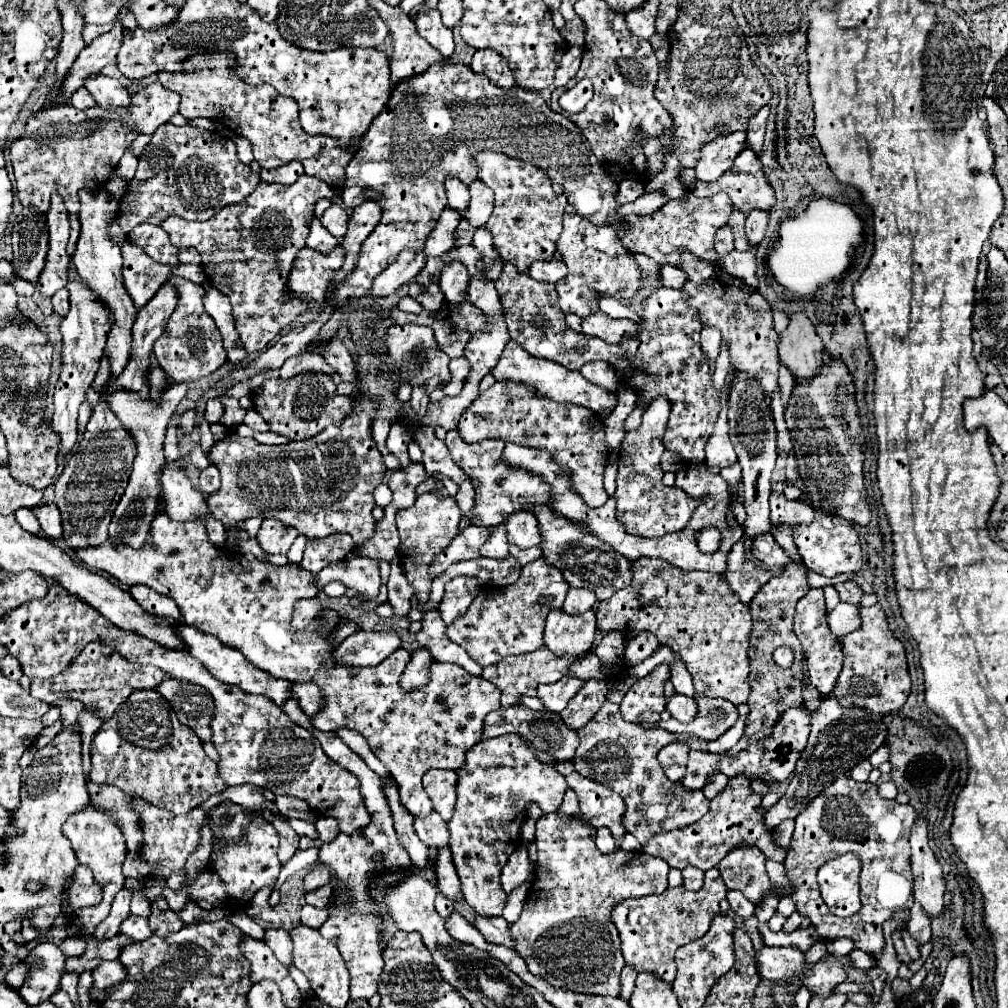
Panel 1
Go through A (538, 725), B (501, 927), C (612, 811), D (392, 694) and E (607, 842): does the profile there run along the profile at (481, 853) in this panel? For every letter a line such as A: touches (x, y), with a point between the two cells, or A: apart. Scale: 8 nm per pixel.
A: touches (511, 733)
B: touches (488, 915)
C: touches (561, 774)
D: touches (466, 751)
E: apart

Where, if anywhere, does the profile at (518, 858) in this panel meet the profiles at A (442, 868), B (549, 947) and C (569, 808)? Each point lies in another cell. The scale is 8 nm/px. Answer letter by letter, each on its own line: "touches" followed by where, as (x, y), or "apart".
A: apart
B: touches (532, 872)
C: apart

